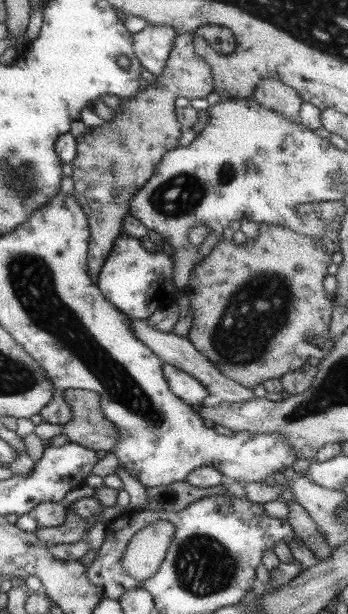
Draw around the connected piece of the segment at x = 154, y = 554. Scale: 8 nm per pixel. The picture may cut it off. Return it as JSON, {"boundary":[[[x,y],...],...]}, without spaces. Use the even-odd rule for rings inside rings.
{"boundary":[[[164,519],[149,524],[128,541],[123,558],[120,559],[121,565],[130,571],[133,579],[149,579],[157,573],[173,535],[173,525]]]}

